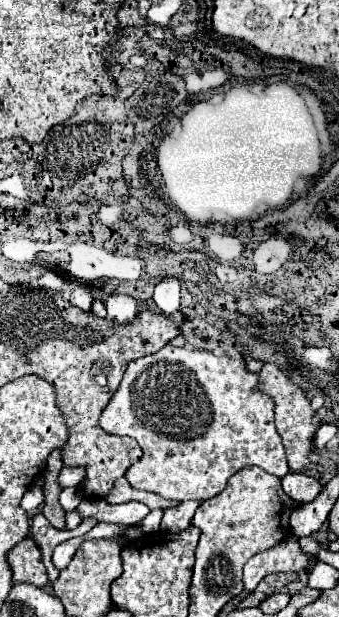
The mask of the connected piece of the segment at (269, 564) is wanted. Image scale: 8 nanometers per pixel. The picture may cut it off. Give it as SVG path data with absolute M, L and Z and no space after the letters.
M289 535L277 547L257 553L247 561L243 587L245 591L253 591L257 583L269 573L303 571L307 569L307 565L309 565L309 557L299 549L299 539L295 535Z

